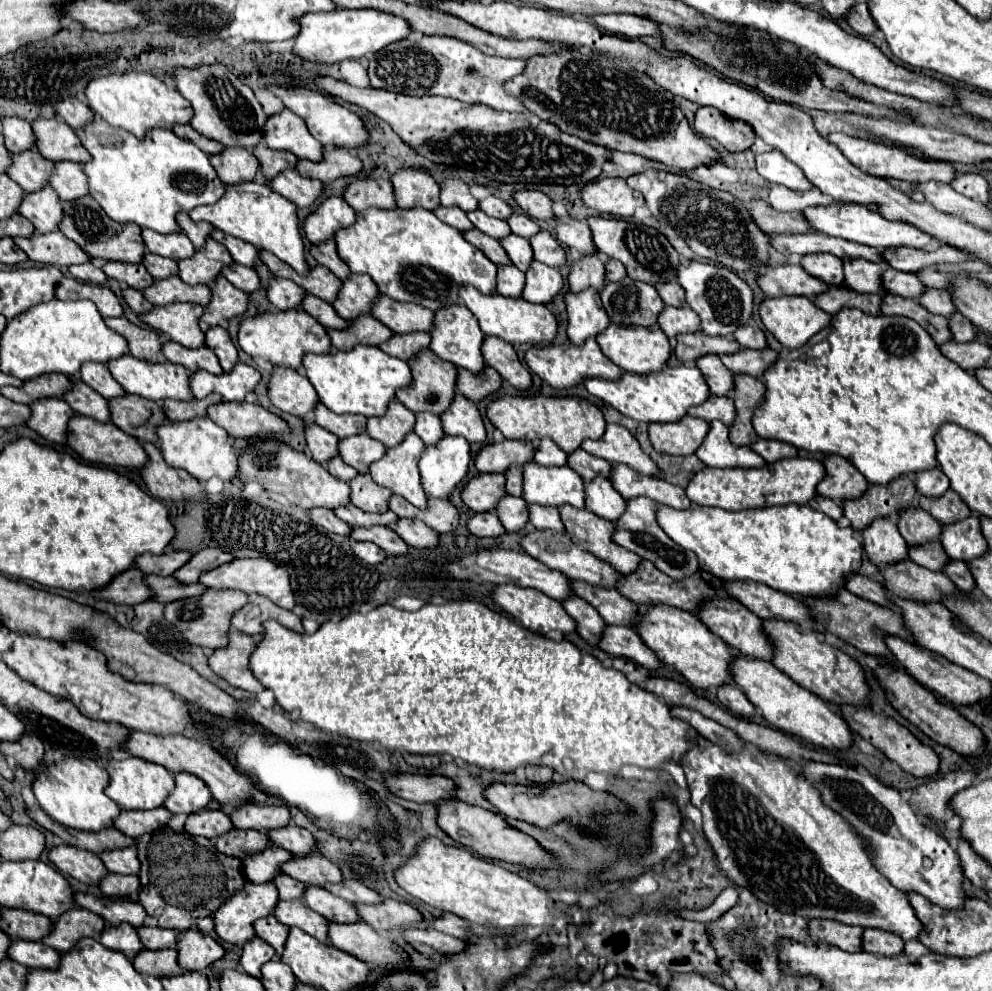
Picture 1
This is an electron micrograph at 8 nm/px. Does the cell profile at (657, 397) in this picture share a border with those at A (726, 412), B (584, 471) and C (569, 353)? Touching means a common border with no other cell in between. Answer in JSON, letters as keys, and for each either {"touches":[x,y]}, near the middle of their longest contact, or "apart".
{"A":{"touches":[698,404]},"B":"apart","C":{"touches":[602,378]}}

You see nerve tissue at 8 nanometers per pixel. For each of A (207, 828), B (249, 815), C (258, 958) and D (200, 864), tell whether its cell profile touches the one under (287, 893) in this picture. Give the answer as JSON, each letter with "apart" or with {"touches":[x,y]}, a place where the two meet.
{"A":"apart","B":"apart","C":"apart","D":"apart"}

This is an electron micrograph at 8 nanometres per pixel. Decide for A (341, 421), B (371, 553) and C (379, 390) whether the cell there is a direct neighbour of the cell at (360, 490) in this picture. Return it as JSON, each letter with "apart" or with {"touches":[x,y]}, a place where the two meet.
{"A":"apart","B":"apart","C":"apart"}

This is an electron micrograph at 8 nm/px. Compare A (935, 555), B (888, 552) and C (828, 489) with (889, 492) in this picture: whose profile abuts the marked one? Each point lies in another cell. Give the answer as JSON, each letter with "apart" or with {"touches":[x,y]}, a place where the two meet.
{"A":"apart","B":{"touches":[876,518]},"C":{"touches":[858,496]}}

